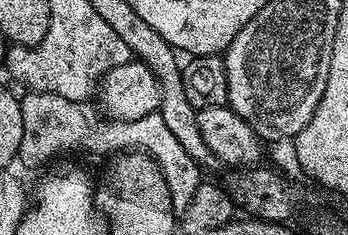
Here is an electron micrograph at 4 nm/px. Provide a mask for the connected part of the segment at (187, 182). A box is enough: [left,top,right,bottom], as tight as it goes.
[17,90,204,215]

